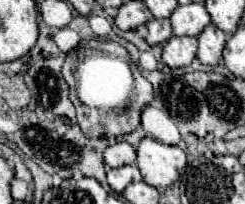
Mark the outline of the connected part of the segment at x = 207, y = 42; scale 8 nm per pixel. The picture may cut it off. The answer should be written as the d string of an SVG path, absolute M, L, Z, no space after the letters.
M209 24L209 28L205 28L205 32L201 32L201 36L197 36L199 40L199 48L197 48L197 60L201 64L209 64L215 66L221 62L221 50L227 42L227 34L221 32L217 26Z

